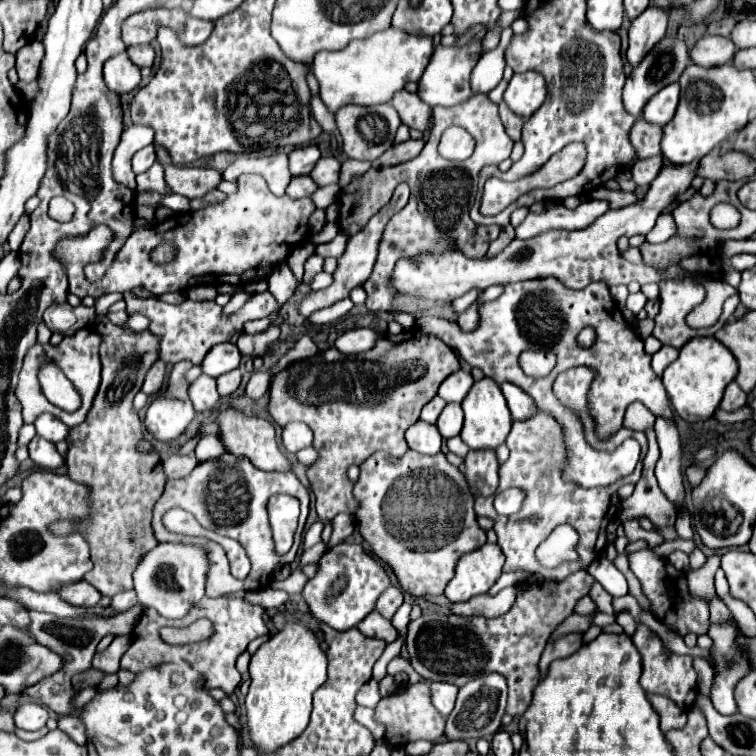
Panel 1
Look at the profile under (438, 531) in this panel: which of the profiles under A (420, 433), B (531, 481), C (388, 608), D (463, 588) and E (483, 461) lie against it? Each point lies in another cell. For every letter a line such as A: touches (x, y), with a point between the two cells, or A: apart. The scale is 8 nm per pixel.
A: touches (423, 453)
B: touches (474, 508)
C: touches (403, 591)
D: touches (456, 563)
E: touches (466, 479)

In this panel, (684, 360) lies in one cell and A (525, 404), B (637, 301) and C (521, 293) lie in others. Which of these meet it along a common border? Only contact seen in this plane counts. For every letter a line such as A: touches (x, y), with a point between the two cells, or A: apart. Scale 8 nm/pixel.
A: apart
B: apart
C: touches (667, 395)

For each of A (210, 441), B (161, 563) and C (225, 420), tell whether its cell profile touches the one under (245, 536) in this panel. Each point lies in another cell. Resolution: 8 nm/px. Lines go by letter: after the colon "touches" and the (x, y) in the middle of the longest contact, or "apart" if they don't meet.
A: touches (213, 457)
B: touches (167, 541)
C: touches (255, 465)

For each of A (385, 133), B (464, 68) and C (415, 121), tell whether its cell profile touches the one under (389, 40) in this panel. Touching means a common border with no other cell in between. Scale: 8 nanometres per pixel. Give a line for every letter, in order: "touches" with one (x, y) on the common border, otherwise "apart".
A: touches (361, 105)
B: touches (426, 65)
C: touches (394, 93)

